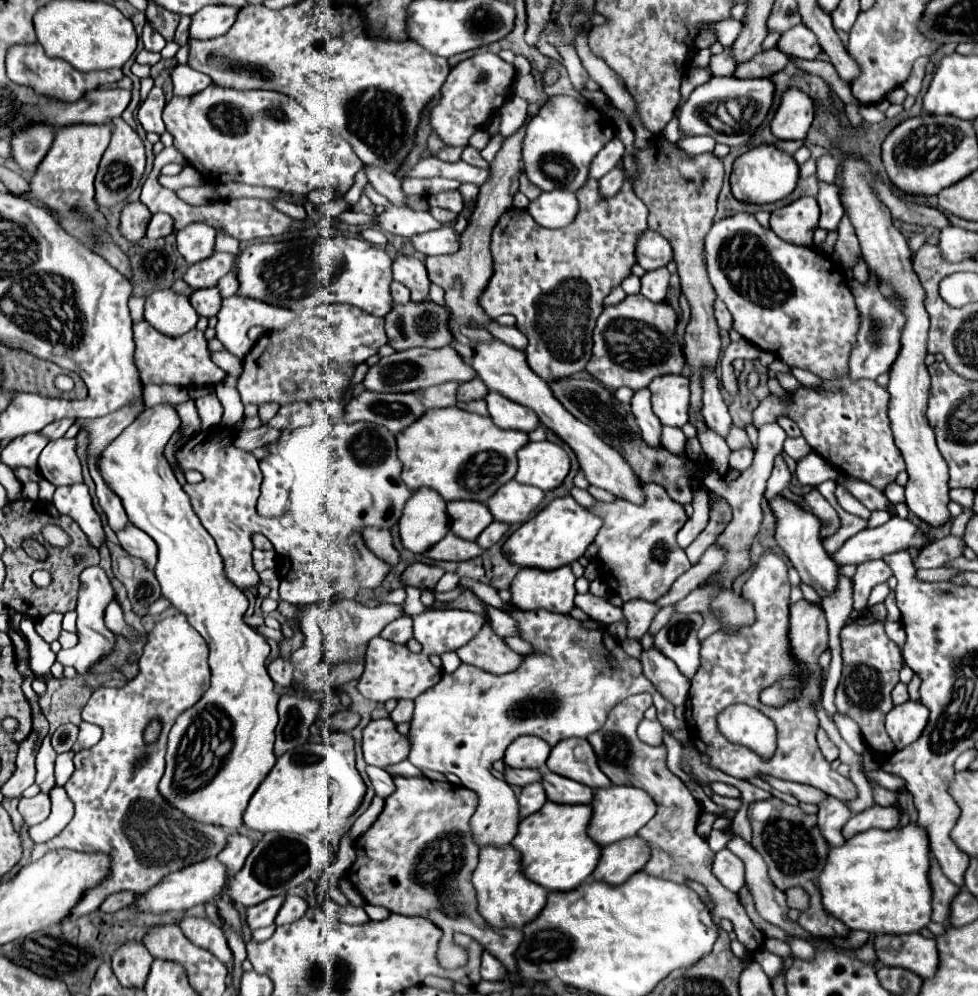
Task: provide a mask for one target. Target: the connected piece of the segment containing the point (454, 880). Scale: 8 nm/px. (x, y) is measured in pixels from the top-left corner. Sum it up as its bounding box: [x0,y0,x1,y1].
[352,776,524,974]

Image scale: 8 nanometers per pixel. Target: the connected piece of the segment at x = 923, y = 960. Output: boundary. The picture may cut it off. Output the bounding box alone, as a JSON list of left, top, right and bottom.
[876,934,940,980]

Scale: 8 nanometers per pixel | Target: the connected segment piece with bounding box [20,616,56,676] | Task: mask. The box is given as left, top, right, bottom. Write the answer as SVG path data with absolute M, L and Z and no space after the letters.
M26 616L20 622L20 630L26 634L28 644L30 644L30 668L34 672L34 676L42 676L42 674L50 672L50 666L56 660L56 654L50 650L50 644L44 642L44 638L36 632L34 622Z

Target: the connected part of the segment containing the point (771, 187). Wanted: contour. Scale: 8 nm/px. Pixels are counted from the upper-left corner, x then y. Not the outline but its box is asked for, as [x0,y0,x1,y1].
[730,146,798,206]

